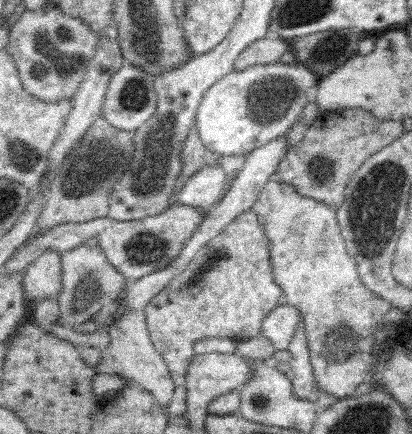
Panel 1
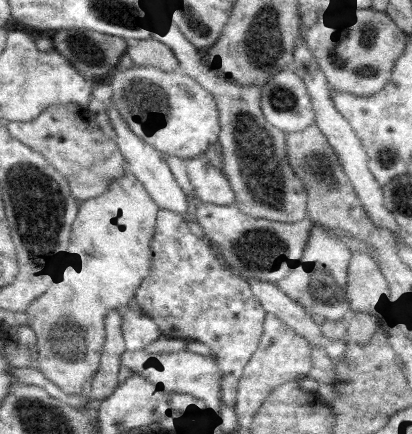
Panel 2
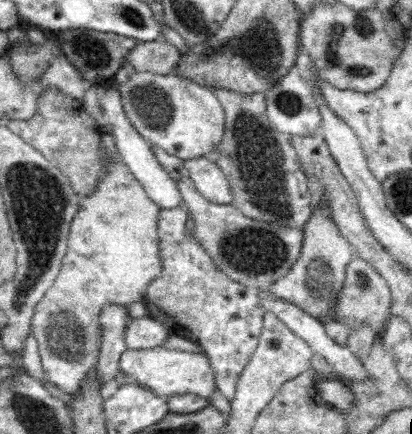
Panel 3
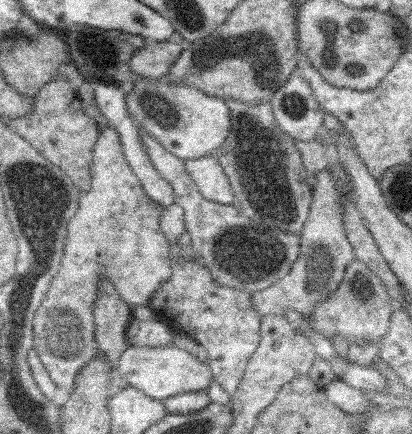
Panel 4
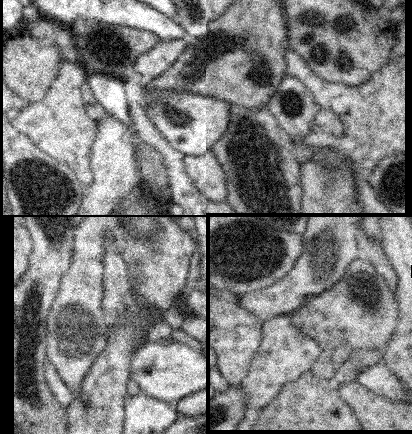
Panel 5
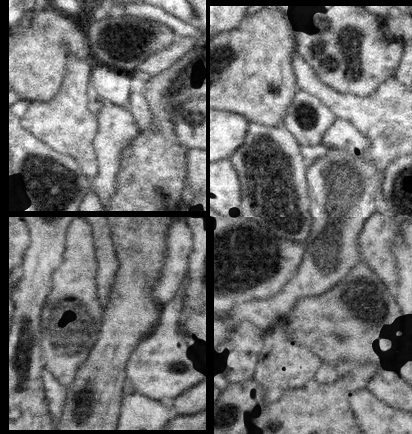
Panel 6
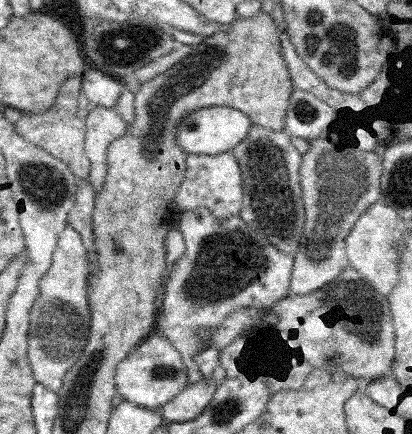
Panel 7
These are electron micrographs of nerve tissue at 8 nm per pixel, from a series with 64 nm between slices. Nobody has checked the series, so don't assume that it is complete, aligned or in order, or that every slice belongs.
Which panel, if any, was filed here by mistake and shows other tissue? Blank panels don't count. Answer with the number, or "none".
none

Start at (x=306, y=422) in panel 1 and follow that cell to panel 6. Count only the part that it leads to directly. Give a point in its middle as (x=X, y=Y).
(x=140, y=417)

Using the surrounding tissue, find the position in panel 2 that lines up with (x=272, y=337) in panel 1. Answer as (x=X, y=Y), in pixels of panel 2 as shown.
(x=139, y=337)

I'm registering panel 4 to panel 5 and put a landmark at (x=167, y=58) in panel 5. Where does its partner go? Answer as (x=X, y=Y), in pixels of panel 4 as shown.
(x=164, y=60)

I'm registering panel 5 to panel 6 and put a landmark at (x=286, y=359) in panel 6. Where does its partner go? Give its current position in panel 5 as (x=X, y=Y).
(x=283, y=356)

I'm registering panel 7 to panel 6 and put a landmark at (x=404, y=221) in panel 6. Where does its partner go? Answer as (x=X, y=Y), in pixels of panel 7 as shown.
(x=397, y=222)

